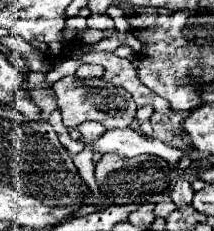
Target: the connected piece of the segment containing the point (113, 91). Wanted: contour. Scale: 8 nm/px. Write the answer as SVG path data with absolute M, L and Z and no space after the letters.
M67 75L59 81L53 83L53 91L57 97L57 105L63 115L63 125L65 127L77 127L85 121L99 121L107 129L115 127L129 127L135 119L135 101L129 91L109 85L105 79L95 77L95 79L79 79L77 75Z

